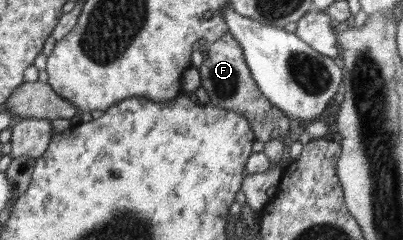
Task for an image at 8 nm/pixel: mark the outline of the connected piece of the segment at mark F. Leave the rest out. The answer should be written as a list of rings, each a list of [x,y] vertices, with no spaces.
[[[229,32],[209,43],[206,58],[203,58],[198,70],[201,86],[210,97],[209,104],[241,114],[249,122],[256,141],[264,143],[269,140],[283,141],[288,136],[290,119],[260,92],[246,64],[242,47]]]

